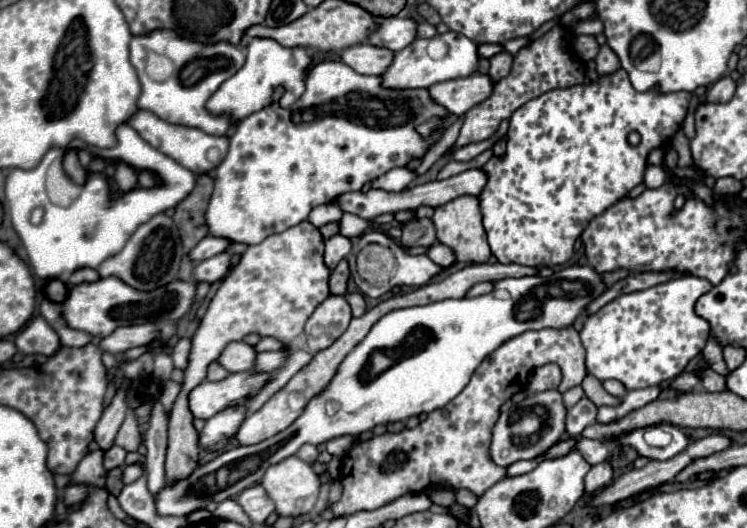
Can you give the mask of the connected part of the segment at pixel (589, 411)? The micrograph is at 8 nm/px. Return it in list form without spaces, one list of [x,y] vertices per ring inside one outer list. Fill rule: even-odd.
[[[582,397],[572,409],[568,409],[568,417],[566,417],[566,433],[576,437],[580,435],[588,425],[596,423],[596,405],[588,399]]]

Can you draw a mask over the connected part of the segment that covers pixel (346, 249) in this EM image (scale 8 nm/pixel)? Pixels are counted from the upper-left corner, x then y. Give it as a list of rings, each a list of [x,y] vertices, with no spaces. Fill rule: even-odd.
[[[336,235],[336,237],[330,237],[326,239],[326,251],[324,251],[324,261],[330,269],[334,269],[352,249],[352,241],[344,235]]]

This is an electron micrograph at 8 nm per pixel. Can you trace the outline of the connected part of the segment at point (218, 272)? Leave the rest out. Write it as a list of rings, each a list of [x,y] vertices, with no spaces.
[[[218,253],[216,257],[210,257],[206,261],[200,261],[194,267],[194,279],[196,281],[206,281],[206,283],[216,283],[224,279],[230,271],[230,253]]]

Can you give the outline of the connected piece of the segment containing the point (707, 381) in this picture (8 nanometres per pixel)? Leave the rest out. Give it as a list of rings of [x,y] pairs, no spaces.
[[[706,369],[702,373],[702,383],[704,383],[706,391],[724,391],[726,389],[726,379],[710,369]]]

